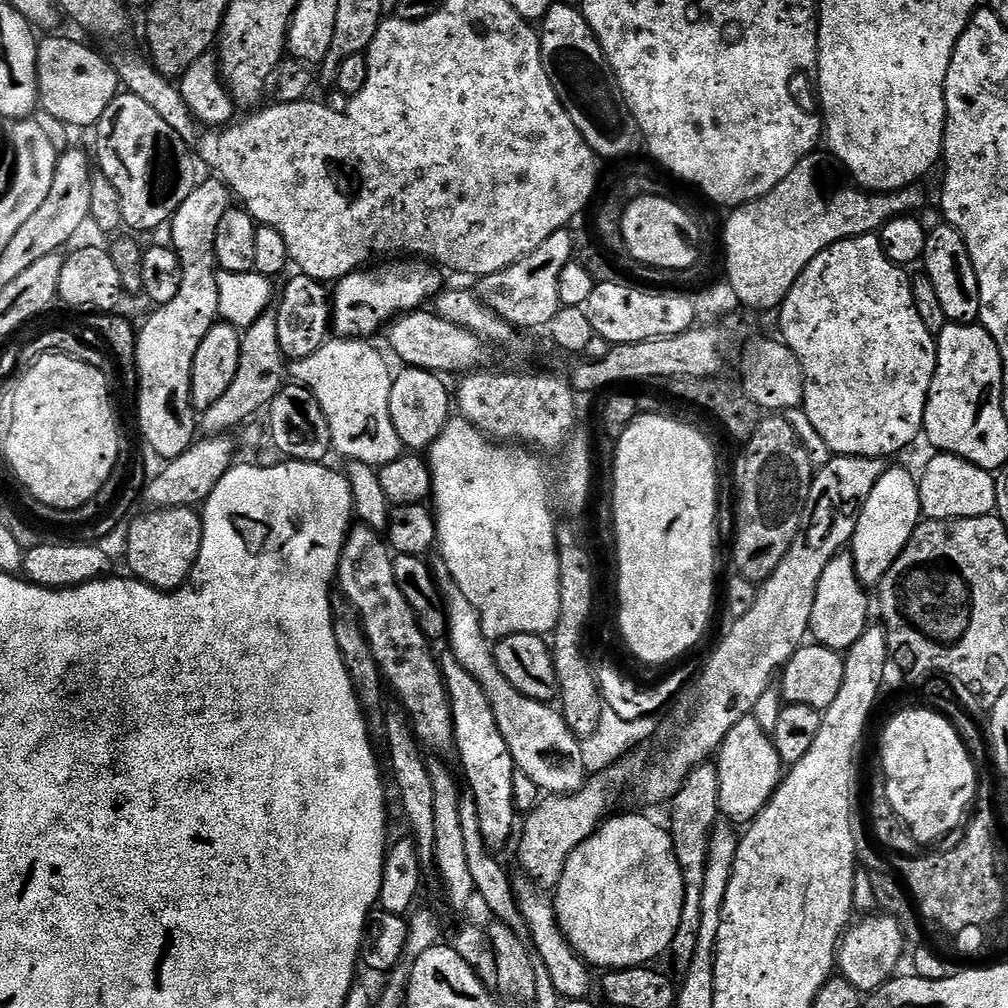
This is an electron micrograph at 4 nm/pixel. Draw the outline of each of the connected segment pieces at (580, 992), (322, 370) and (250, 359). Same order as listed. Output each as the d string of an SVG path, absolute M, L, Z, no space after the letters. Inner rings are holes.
M523 874L517 876L512 880L512 888L516 894L521 913L529 924L532 935L531 947L546 962L550 979L557 994L565 1001L595 997L598 988L594 980L592 984L593 969L585 962L584 957L576 955L572 944L565 938L560 923L556 920L556 906L553 897L547 891L541 890L535 880Z
M332 338L329 339L313 356L302 358L291 365L297 381L310 389L314 398L318 398L318 406L326 414L326 422L330 426L333 449L344 455L345 461L366 460L383 462L393 460L402 455L402 445L398 438L398 430L394 430L394 422L390 418L390 371L384 356L376 352L376 348L364 338Z
M267 310L261 313L252 325L243 329L240 337L238 374L234 374L234 382L230 382L226 392L199 417L199 431L204 434L222 434L230 430L226 428L235 429L251 421L256 416L255 412L263 413L274 394L278 394L278 390L285 383L284 372L286 376L286 357L282 346L278 346L276 313Z

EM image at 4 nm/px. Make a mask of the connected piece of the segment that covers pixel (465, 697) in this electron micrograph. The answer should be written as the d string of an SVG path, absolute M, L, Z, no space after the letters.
M441 655L438 663L444 674L448 700L452 703L452 721L456 734L454 750L456 754L460 754L467 791L472 792L477 799L479 825L482 826L485 846L490 850L504 848L512 836L512 831L514 836L518 828L518 816L516 820L518 769L510 754L510 746L506 746L506 738L502 738L498 730L498 721L494 718L494 710L490 710L490 698L486 698L486 690L478 686L476 679L464 669L463 664L455 656Z

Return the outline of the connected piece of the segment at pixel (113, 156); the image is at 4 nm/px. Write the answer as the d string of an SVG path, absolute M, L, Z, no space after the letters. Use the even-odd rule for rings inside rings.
M129 91L117 94L110 106L106 106L106 114L102 114L94 126L95 132L94 160L99 171L114 182L114 190L118 190L123 227L133 228L128 229L133 233L152 232L163 224L165 227L182 199L178 189L164 188L164 175L171 170L172 160L176 160L176 172L180 176L188 176L198 168L189 141L178 139L176 131L162 119L162 114L157 114L148 103L142 102L142 98Z

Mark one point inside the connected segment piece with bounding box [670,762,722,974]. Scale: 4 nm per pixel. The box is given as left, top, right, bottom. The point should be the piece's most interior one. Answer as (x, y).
(696, 811)

